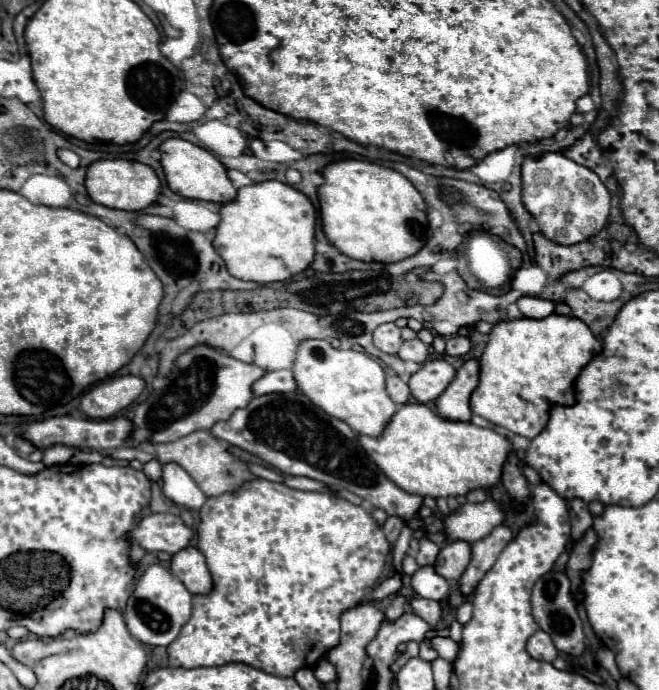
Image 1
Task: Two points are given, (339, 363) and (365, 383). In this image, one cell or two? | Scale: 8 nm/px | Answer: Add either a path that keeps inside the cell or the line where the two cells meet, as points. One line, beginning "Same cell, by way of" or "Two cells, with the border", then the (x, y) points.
Same cell, by way of (348, 379)

